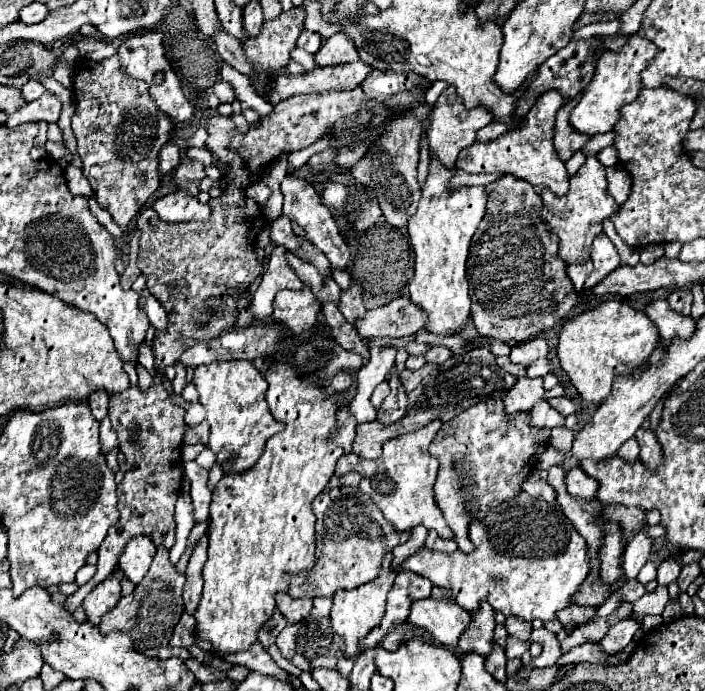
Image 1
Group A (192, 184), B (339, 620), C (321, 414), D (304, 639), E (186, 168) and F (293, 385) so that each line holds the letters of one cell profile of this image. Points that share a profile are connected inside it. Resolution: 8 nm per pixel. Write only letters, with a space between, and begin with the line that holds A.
A E
B
C F
D

